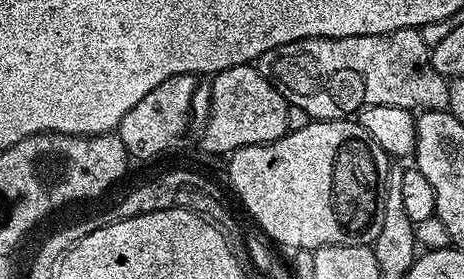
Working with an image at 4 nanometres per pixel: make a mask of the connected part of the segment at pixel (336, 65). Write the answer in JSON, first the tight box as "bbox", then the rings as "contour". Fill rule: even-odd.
{"bbox":[258,28,448,122],"contour":[[[415,28],[394,30],[381,36],[355,36],[354,38],[338,38],[337,40],[334,38],[302,38],[298,42],[286,42],[282,46],[274,46],[270,50],[266,50],[266,54],[260,56],[258,67],[263,76],[270,82],[270,86],[274,86],[274,90],[278,90],[278,94],[282,94],[282,98],[287,104],[293,104],[301,108],[301,110],[306,110],[306,114],[310,114],[313,121],[316,122],[322,120],[347,120],[353,114],[359,113],[365,104],[402,106],[420,112],[443,112],[448,107],[448,80],[431,64],[430,49],[426,46],[426,42],[422,42],[419,31]]]}

